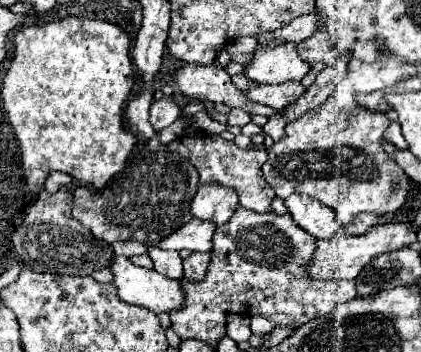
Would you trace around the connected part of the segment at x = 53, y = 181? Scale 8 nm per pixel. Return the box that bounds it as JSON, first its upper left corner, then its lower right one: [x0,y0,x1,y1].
[46,172,72,194]

